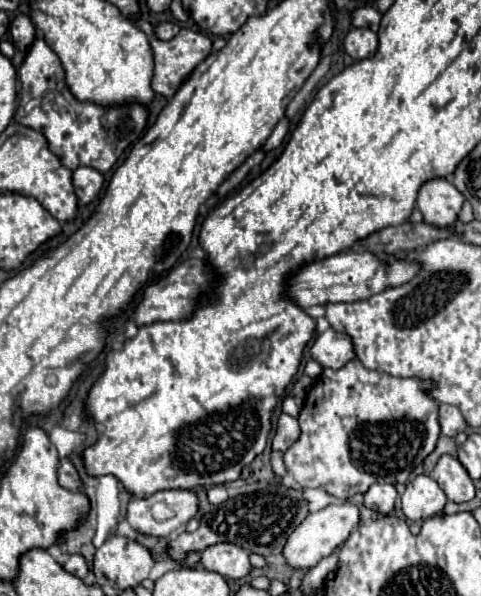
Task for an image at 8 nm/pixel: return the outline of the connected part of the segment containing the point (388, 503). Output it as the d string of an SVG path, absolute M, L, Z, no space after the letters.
M374 484L364 494L364 506L372 508L380 514L392 514L398 500L398 492L394 484Z

